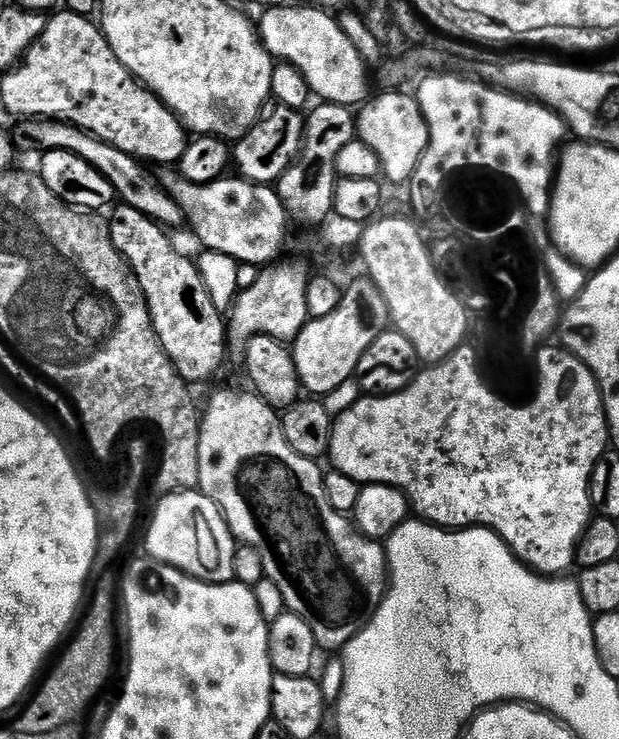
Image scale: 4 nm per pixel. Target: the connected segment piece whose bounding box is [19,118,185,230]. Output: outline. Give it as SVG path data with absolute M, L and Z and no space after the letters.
M24 118L19 121L20 140L24 144L33 144L34 147L40 148L44 152L53 152L62 150L70 154L78 154L90 166L94 166L106 179L111 182L116 191L117 197L127 207L138 210L146 214L151 220L163 226L165 229L173 230L179 224L185 223L184 211L174 202L174 198L169 192L165 192L160 186L159 179L155 175L151 176L147 172L145 165L137 160L135 156L126 154L106 142L102 142L96 136L90 135L86 130L78 126L66 123L65 120L50 120L47 118Z

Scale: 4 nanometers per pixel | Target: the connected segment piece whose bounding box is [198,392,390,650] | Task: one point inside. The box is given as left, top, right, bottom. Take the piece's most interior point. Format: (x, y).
(272, 498)

